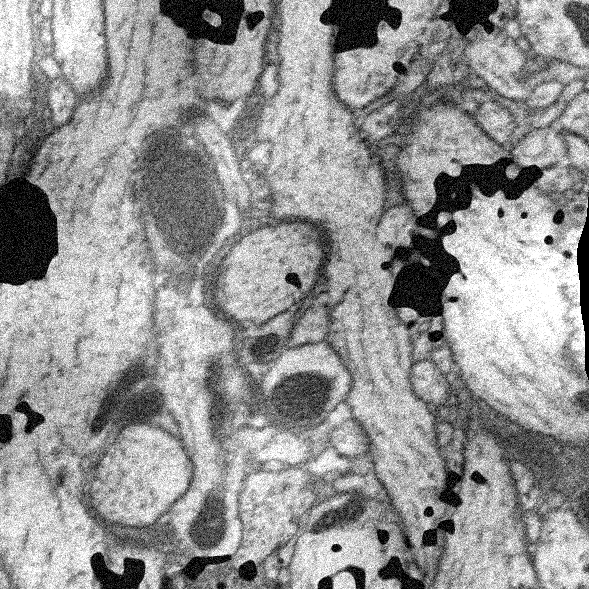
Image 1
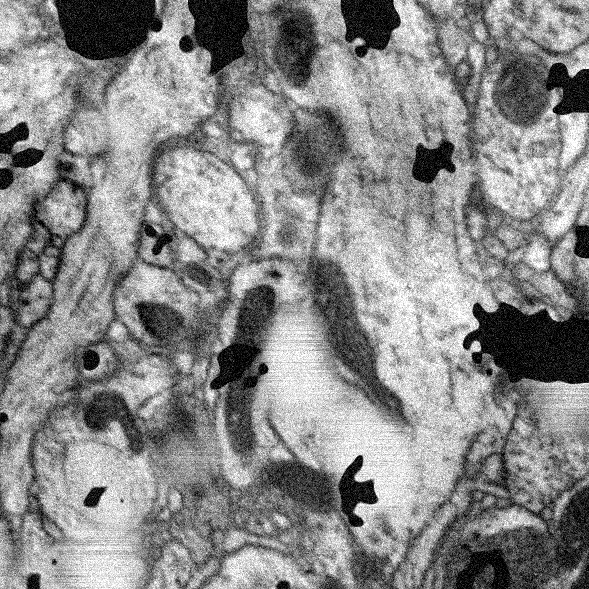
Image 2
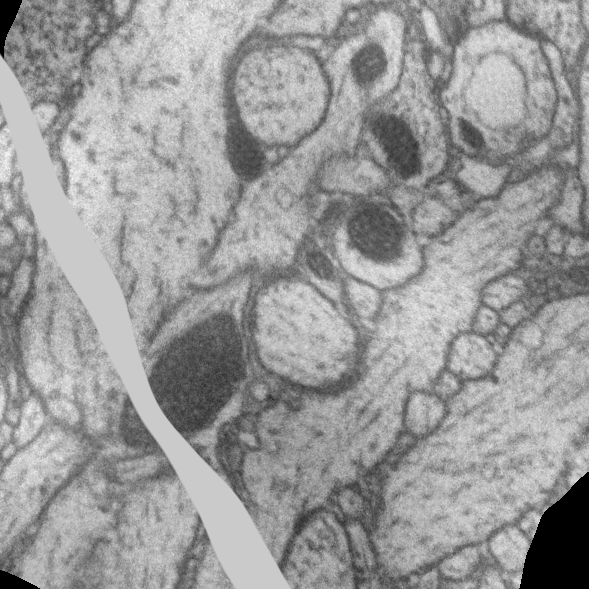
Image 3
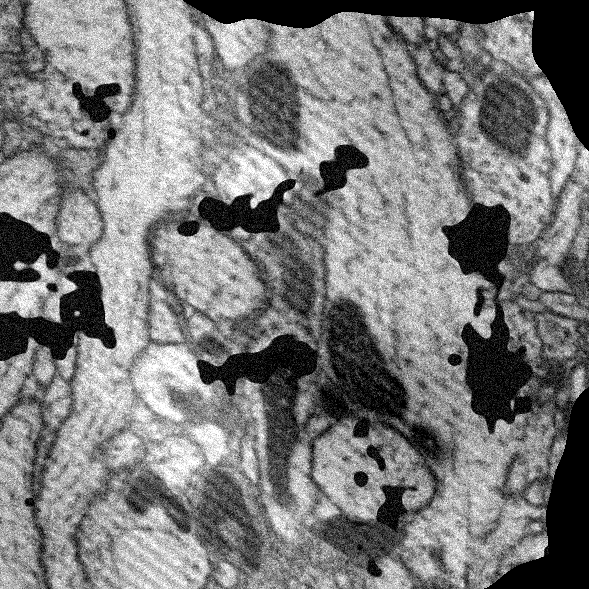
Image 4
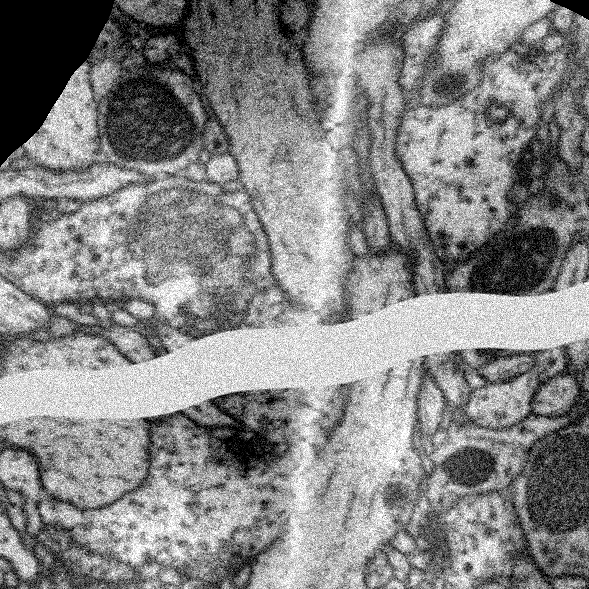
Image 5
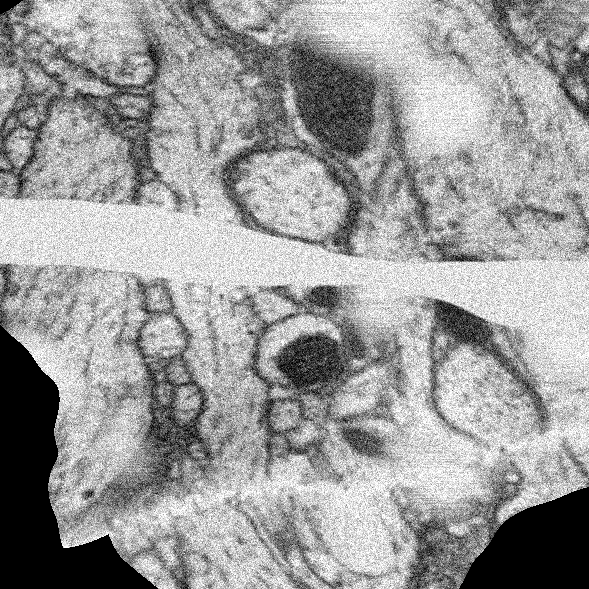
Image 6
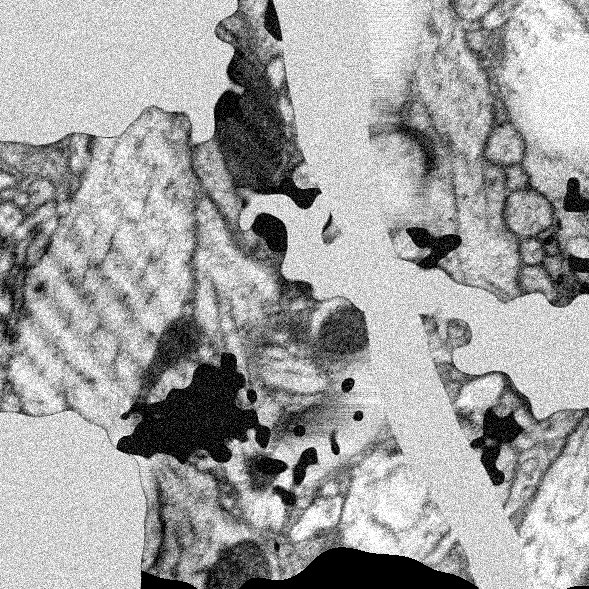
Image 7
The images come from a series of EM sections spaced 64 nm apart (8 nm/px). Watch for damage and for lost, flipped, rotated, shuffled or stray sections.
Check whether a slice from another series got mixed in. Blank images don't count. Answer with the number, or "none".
5

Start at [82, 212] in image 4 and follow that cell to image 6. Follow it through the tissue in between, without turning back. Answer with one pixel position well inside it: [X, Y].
[160, 199]

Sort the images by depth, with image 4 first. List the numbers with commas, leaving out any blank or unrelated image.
4, 2, 1, 6, 3, 7

